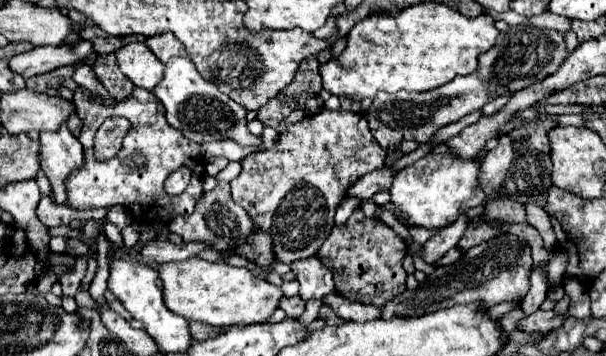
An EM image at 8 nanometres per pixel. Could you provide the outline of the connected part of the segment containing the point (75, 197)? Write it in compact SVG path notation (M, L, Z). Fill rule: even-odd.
M82 88L74 92L78 116L84 124L78 140L84 146L86 162L80 170L74 170L74 174L66 178L66 206L82 210L82 208L106 208L106 206L122 204L130 210L130 214L136 220L142 220L144 216L146 222L164 222L164 224L172 222L176 216L192 214L194 208L172 208L174 198L164 192L164 180L180 166L186 166L192 170L192 176L198 177L202 183L200 176L205 174L205 162L204 159L202 162L198 160L202 157L200 145L184 138L184 134L180 134L166 122L164 106L148 90L136 88L130 98L126 98L124 102L116 102L116 106L112 108L104 106L104 102L100 104L92 102L90 96L92 94ZM108 116L126 118L130 122L130 130L128 130L128 136L124 138L120 154L116 154L112 160L100 162L92 154L94 152L92 140L96 130ZM152 134L160 134L160 136L152 136Z

